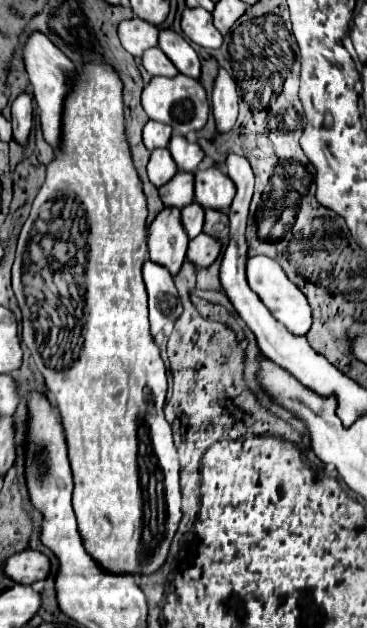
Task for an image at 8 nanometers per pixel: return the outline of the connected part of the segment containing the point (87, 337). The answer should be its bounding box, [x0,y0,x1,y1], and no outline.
[23,64,183,574]

